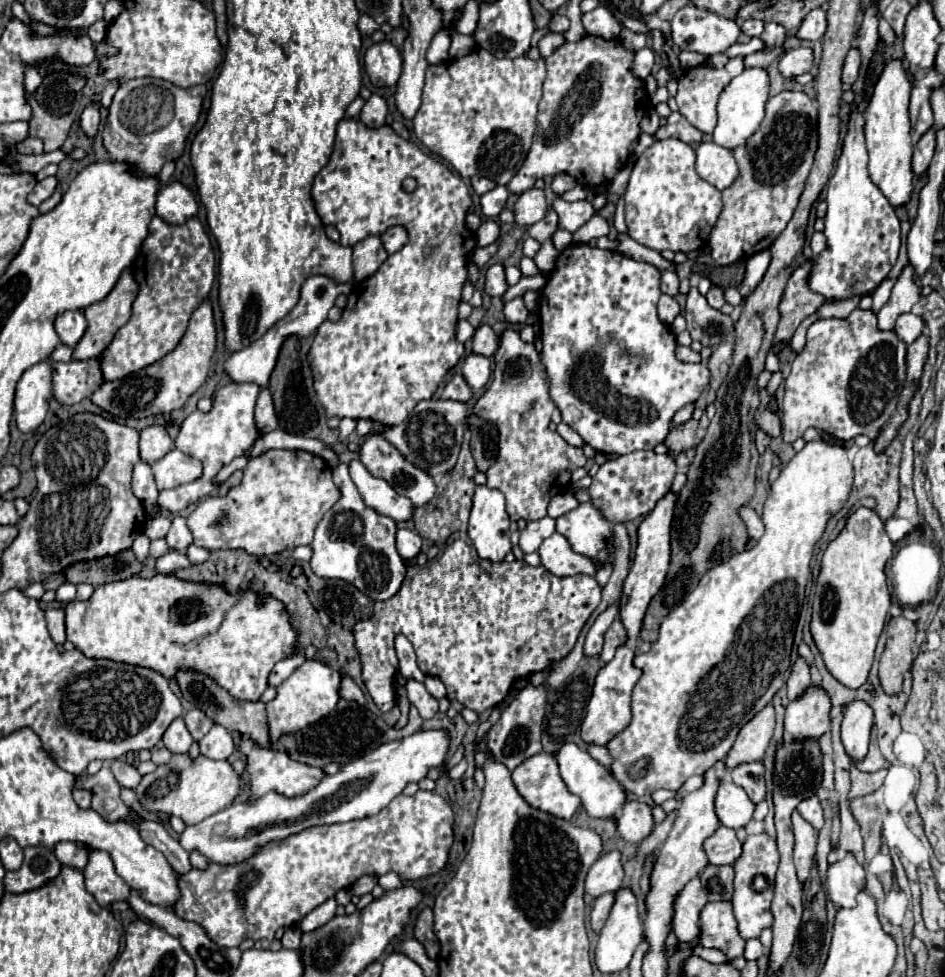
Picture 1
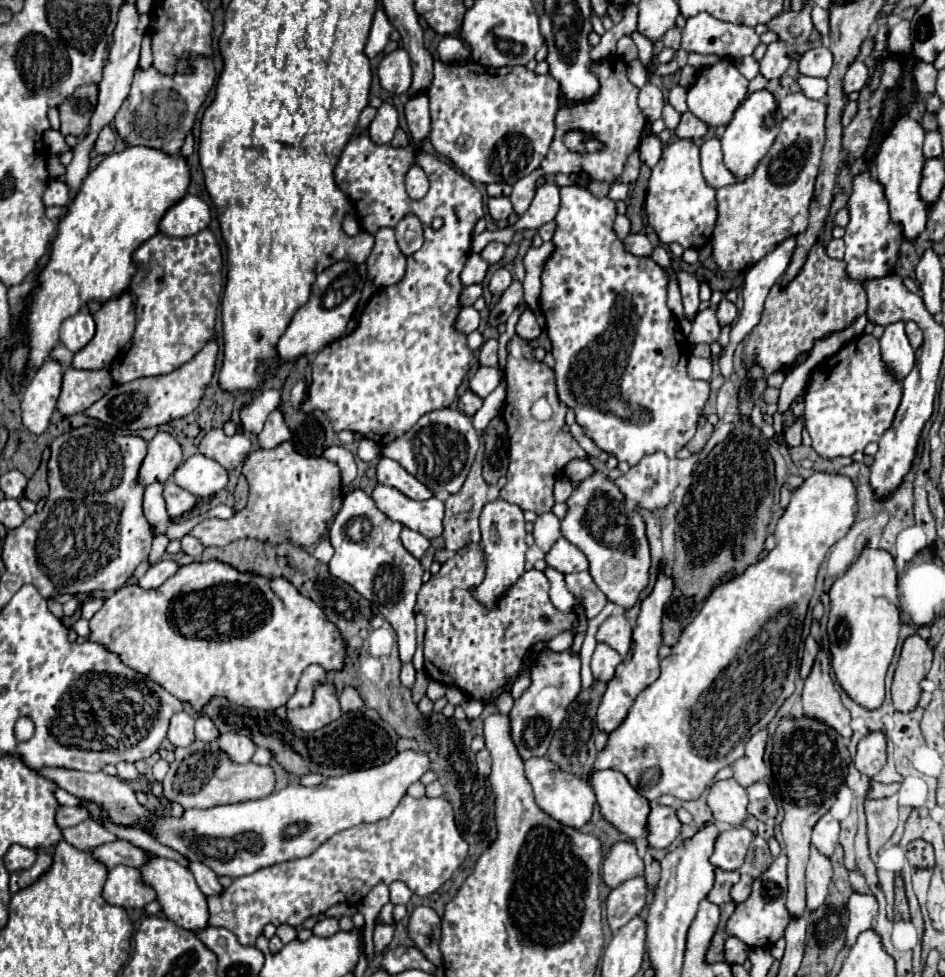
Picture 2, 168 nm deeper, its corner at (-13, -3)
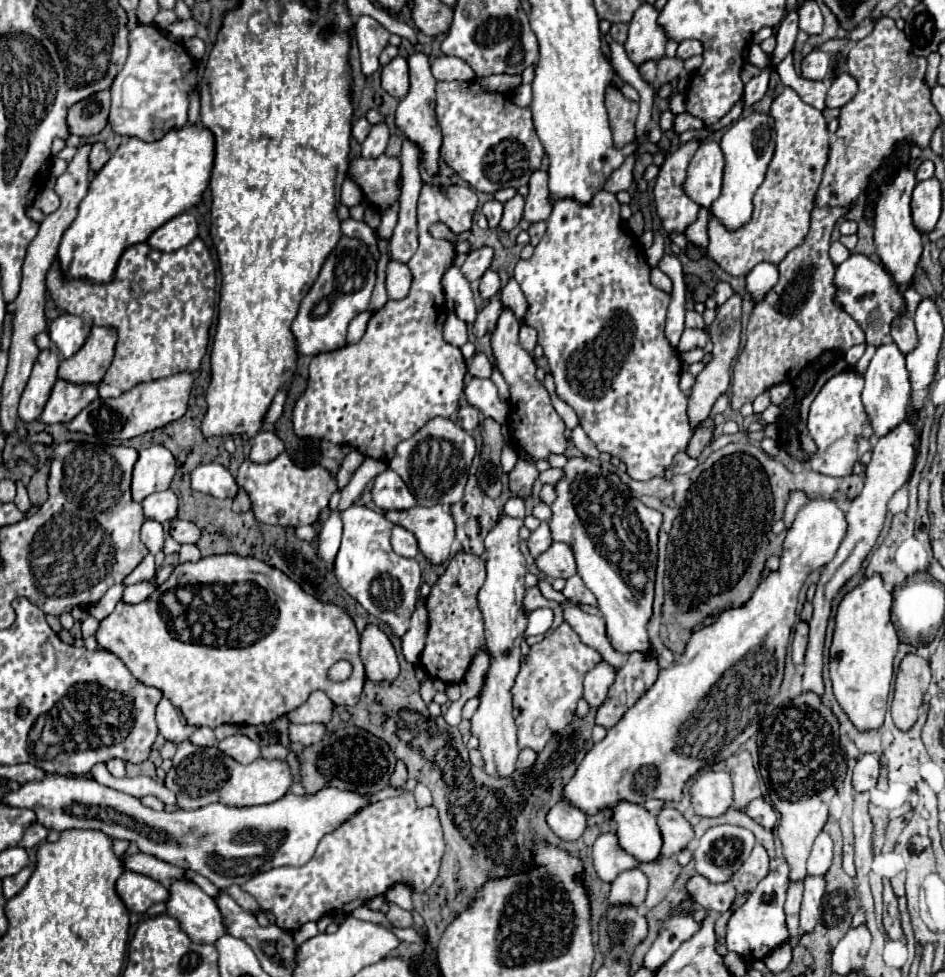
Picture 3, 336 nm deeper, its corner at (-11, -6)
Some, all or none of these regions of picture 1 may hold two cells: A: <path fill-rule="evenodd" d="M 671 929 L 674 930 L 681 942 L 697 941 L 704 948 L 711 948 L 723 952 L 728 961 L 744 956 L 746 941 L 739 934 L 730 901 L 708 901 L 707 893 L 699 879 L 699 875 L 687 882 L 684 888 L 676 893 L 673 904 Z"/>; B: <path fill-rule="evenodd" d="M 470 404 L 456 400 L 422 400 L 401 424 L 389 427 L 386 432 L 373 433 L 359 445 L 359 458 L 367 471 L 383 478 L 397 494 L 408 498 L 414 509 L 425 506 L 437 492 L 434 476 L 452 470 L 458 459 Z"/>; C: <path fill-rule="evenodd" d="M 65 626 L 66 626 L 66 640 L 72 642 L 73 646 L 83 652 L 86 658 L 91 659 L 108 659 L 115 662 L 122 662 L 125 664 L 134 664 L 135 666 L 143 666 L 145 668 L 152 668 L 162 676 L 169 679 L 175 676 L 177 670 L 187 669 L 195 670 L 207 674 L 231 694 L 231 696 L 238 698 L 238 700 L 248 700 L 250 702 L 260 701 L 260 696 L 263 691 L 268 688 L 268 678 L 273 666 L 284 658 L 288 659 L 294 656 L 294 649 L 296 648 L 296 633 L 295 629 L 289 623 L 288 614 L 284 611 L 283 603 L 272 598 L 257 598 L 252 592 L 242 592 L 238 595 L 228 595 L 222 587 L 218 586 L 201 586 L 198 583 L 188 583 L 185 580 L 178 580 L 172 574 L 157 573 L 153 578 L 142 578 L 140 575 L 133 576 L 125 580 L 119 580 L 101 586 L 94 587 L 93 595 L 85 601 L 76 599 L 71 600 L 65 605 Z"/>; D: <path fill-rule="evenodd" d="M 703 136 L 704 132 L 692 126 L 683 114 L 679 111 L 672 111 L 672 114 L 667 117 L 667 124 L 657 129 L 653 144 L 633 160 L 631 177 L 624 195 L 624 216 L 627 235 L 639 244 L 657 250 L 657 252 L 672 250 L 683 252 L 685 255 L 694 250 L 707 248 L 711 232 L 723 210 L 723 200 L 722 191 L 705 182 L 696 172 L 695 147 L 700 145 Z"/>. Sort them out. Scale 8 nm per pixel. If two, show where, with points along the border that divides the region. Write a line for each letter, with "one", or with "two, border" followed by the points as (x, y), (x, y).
A: two, border (708, 901), (698, 914), (697, 940)
B: two, border (382, 433), (409, 460), (433, 476)
C: one
D: two, border (654, 139), (675, 137), (694, 148)

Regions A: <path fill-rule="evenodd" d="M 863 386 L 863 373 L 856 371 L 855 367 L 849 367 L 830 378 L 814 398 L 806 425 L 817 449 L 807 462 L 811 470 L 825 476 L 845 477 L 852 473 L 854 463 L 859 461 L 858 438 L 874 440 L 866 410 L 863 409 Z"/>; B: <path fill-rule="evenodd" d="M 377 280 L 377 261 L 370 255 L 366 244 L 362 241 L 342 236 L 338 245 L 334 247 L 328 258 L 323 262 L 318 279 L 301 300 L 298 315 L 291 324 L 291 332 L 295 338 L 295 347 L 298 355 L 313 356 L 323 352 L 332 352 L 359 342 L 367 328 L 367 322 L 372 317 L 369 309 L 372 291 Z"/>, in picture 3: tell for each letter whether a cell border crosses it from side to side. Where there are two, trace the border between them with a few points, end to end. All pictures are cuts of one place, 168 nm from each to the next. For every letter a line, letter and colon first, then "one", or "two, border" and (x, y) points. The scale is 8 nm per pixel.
A: one
B: two, border (369, 309), (358, 313), (349, 322), (346, 331), (347, 343)

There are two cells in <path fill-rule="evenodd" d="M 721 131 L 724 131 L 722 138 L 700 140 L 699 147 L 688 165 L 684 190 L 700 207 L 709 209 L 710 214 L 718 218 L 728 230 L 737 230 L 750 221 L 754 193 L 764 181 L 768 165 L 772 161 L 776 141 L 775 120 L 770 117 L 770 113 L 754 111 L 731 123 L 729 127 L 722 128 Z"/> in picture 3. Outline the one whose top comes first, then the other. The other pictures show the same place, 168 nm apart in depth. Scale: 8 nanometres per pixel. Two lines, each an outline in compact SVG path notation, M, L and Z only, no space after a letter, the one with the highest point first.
M754 111L721 131L724 131L724 136L719 137L718 141L725 159L722 193L711 203L709 211L728 230L737 230L750 221L754 193L764 181L768 165L772 161L776 141L775 120L770 117L770 113Z
M716 138L700 140L688 165L684 190L700 207L709 209L722 193L725 159Z

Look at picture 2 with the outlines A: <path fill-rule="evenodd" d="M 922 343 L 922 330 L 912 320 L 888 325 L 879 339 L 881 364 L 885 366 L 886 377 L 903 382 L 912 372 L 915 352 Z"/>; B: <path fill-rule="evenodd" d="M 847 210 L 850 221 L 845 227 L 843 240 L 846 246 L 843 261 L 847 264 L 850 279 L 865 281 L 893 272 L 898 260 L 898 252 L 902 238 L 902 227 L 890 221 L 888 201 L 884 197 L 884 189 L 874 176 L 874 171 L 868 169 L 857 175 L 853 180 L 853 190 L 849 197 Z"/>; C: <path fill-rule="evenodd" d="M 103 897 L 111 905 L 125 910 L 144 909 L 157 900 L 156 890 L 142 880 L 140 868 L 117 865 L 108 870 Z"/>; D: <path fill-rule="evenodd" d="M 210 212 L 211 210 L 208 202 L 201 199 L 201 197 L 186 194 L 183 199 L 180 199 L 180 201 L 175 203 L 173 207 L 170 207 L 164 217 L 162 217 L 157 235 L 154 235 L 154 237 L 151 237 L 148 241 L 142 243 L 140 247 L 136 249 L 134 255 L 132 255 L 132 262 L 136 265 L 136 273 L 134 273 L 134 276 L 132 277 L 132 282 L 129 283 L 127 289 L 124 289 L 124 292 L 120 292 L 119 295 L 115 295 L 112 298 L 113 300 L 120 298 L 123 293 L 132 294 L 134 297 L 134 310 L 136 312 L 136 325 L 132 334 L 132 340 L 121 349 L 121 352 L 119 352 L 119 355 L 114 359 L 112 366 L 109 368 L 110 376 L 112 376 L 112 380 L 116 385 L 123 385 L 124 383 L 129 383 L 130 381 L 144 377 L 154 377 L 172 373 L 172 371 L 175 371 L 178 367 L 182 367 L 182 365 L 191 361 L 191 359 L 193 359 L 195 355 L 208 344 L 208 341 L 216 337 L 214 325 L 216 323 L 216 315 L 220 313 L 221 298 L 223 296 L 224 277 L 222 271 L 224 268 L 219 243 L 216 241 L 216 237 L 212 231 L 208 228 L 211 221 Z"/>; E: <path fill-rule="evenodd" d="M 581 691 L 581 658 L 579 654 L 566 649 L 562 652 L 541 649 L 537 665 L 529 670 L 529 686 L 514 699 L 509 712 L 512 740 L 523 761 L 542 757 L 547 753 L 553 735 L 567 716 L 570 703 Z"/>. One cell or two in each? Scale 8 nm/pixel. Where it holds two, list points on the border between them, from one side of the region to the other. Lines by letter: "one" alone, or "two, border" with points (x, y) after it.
A: two, border (905, 323), (904, 331), (907, 341), (915, 351)
B: one
C: one
D: two, border (207, 228), (182, 237), (169, 236), (158, 232)
E: one

